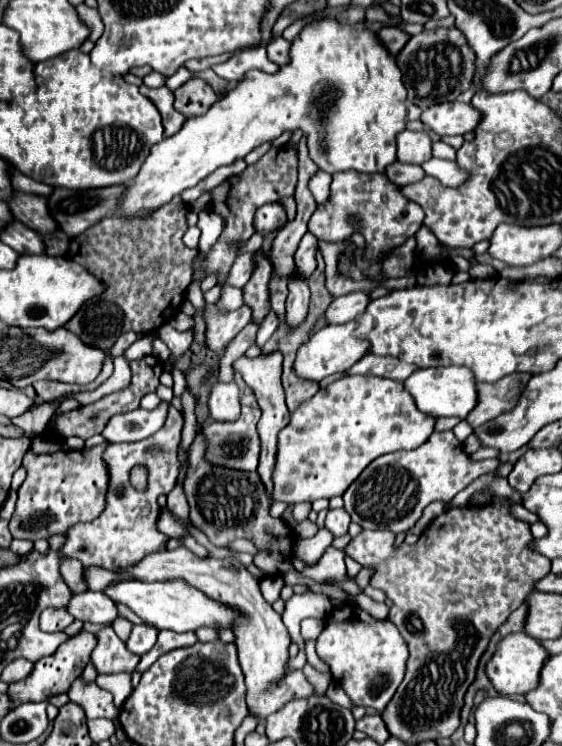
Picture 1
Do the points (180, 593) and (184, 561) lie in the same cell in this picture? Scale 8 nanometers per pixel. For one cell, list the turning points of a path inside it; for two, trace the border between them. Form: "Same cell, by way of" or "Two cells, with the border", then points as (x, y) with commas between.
Two cells, with the border (142, 581), (165, 582), (183, 580), (187, 585), (190, 585), (190, 588), (198, 589), (201, 593), (205, 593), (207, 597), (219, 603)

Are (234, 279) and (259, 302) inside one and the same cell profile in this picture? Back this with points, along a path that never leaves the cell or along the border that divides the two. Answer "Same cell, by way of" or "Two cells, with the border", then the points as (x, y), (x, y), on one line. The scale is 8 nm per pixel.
Two cells, with the border (242, 288), (244, 288), (244, 286), (249, 282), (249, 279), (252, 277), (253, 271), (256, 267), (256, 258), (261, 255)

